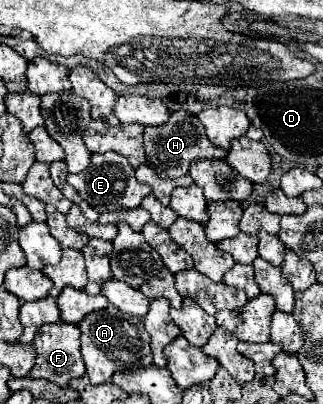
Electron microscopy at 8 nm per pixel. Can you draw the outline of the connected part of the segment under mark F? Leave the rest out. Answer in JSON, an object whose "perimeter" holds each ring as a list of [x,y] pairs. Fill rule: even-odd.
{"perimeter":[[[50,323],[50,325],[42,325],[36,339],[34,339],[34,347],[36,347],[36,365],[30,371],[32,379],[48,379],[52,383],[56,383],[58,387],[66,387],[70,379],[74,377],[82,377],[86,373],[82,355],[80,355],[80,329],[78,325],[72,323]]]}

